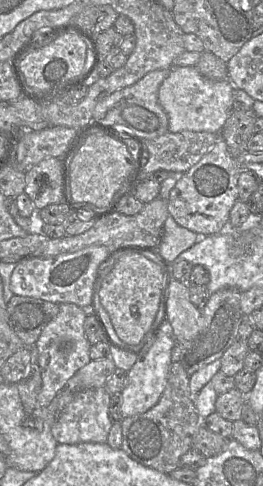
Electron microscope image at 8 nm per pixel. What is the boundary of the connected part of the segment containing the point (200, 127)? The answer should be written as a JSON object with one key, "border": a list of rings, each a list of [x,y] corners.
{"border":[[[171,67],[170,73],[158,90],[158,101],[168,116],[171,133],[182,131],[220,134],[233,111],[234,86],[229,80],[212,81],[202,76],[196,67]]]}

